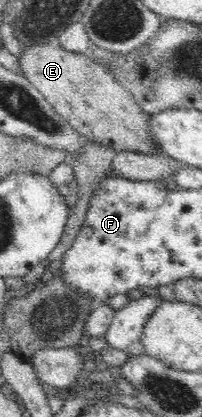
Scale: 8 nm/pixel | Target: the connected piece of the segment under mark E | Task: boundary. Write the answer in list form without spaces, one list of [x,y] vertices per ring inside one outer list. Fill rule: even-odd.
[[[37,44],[24,49],[18,58],[24,77],[83,138],[109,145],[117,152],[162,153],[149,132],[152,114],[143,111],[133,95],[115,80],[113,72],[95,63],[87,54],[68,52],[60,45]]]

